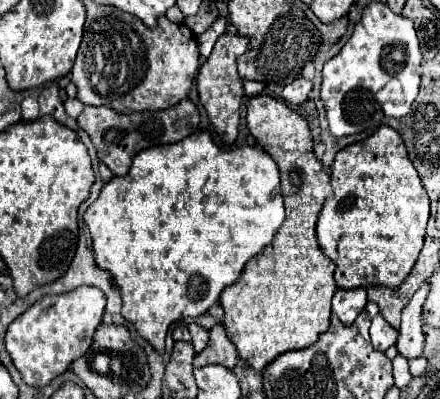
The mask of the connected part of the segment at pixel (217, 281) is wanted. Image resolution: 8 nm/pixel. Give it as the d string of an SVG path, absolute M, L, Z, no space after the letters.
M196 132L196 134L188 136L186 140L180 140L178 144L168 144L168 146L150 148L146 152L138 152L138 156L134 156L132 168L126 176L118 176L118 178L114 176L108 184L102 186L98 200L86 208L84 222L88 224L90 234L92 234L92 248L94 248L98 268L108 270L122 292L122 316L134 324L136 332L146 342L150 342L156 352L164 352L164 338L166 338L166 330L170 328L170 324L174 324L176 320L182 320L186 316L198 318L198 316L206 314L208 308L218 302L220 292L228 284L238 280L244 264L250 258L254 258L256 254L260 254L276 236L278 228L284 222L284 202L282 202L282 192L280 192L278 166L264 150L258 150L254 146L240 146L240 148L224 152L214 144L214 140L208 132Z

